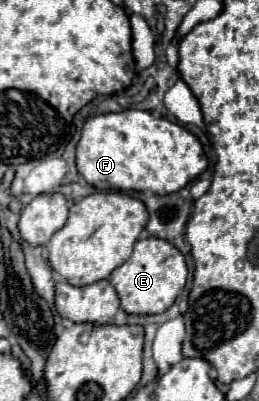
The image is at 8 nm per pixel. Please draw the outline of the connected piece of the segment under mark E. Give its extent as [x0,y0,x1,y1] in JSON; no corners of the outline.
[109,237,187,315]

